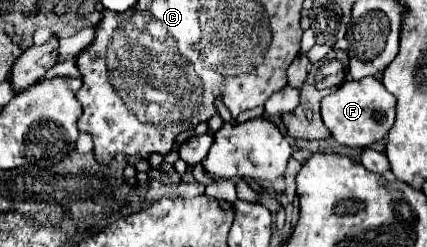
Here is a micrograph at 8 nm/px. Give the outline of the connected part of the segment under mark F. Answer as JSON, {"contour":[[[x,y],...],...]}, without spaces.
{"contour":[[[363,78],[359,82],[347,80],[333,94],[321,100],[321,116],[331,136],[351,148],[367,148],[387,136],[395,120],[395,96],[391,96],[385,86],[375,78]]]}

